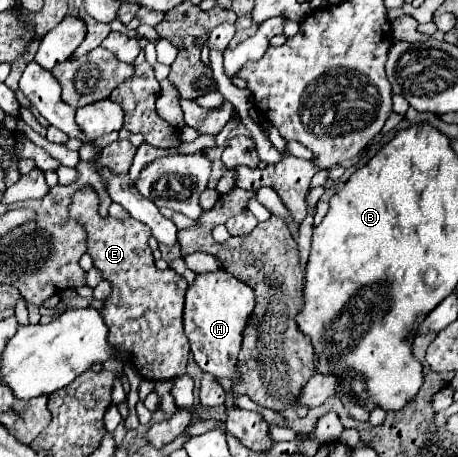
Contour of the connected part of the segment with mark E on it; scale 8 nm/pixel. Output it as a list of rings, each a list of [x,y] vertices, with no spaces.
[[[97,217],[95,221],[89,221],[85,225],[85,231],[87,253],[91,255],[93,265],[101,271],[103,279],[111,281],[111,293],[101,309],[103,321],[107,321],[109,327],[109,345],[113,345],[117,351],[131,351],[133,367],[147,381],[165,381],[185,375],[185,365],[189,359],[189,341],[183,331],[183,301],[187,281],[173,269],[159,271],[153,265],[152,250],[148,246],[148,240],[152,236],[151,230],[141,221],[135,221],[131,217],[123,221],[113,217]]]

